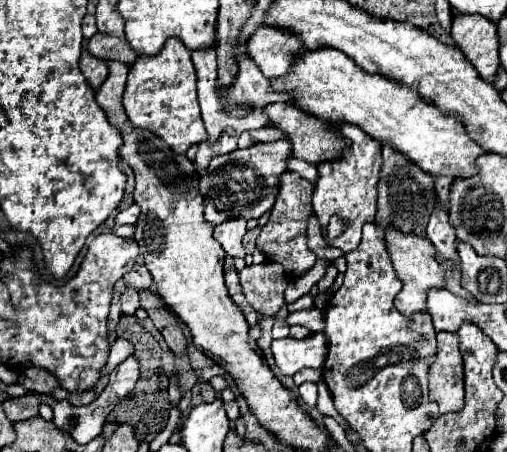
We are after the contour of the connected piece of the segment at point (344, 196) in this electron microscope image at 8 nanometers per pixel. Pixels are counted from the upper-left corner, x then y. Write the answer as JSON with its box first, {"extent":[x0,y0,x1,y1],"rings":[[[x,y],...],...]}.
{"extent":[314,123,382,253],"rings":[[[342,123],[336,125],[338,131],[352,141],[352,145],[346,149],[342,159],[336,161],[324,161],[318,165],[318,181],[314,189],[314,213],[326,233],[328,221],[332,215],[340,217],[346,223],[344,233],[338,239],[328,239],[332,247],[342,249],[344,253],[354,251],[360,245],[360,235],[362,235],[362,225],[372,223],[376,215],[376,197],[378,197],[378,173],[382,167],[382,157],[380,157],[380,145],[374,141],[370,135],[366,135],[360,127]]]}

